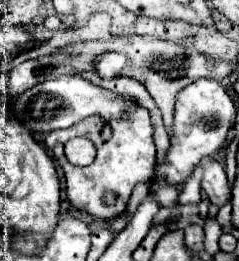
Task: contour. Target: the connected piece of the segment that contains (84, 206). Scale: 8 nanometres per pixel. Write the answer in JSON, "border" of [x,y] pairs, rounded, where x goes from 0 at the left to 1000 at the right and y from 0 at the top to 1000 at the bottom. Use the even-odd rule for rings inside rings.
{"border":[[[594,406],[552,414],[552,429],[536,429],[536,444],[485,452],[485,460],[418,460],[418,444],[377,444],[368,460],[310,475],[301,490],[276,498],[234,498],[209,506],[184,529],[184,559],[226,590],[226,605],[243,613],[243,628],[268,651],[276,674],[276,751],[293,766],[293,782],[343,812],[368,812],[393,835],[427,835],[427,843],[477,843],[494,835],[519,797],[527,774],[552,743],[552,728],[569,720],[569,705],[636,705],[644,682],[644,644],[653,644],[653,559],[644,559],[644,475],[628,452],[628,429]],[[435,483],[469,490],[469,529],[460,536],[427,536],[418,529],[418,498]],[[293,529],[368,529],[393,544],[402,559],[402,605],[377,636],[301,636],[285,621],[285,605],[268,598],[268,552]],[[444,728],[469,728],[494,743],[494,766],[477,789],[435,789],[427,782],[427,751]]]}

